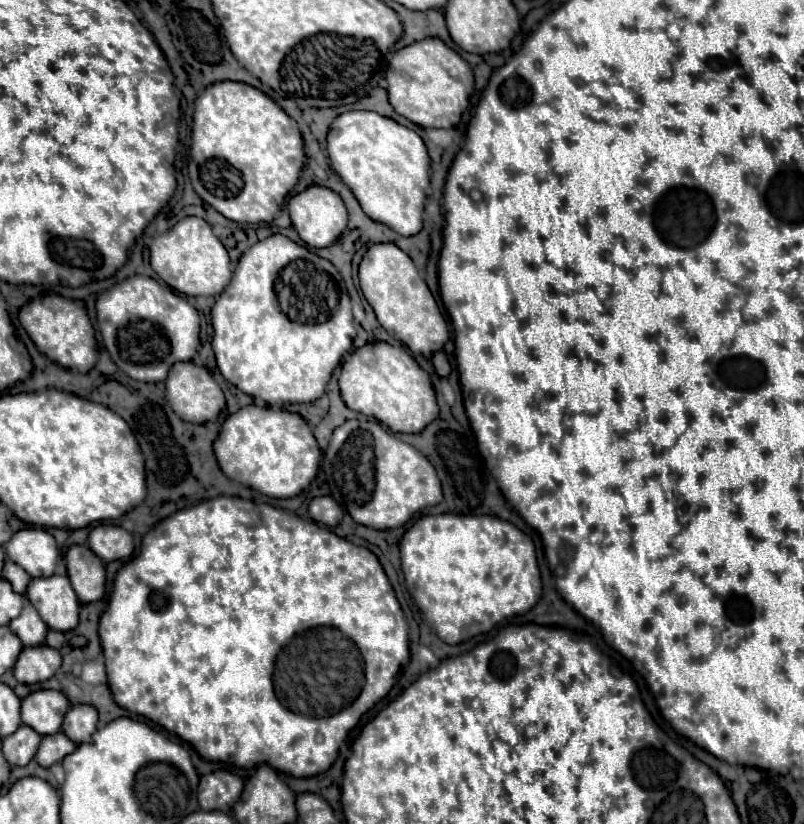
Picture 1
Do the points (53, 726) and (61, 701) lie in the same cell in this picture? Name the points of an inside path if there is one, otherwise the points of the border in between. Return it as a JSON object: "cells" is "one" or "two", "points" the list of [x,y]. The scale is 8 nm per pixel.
{"cells":"one","points":[[45,707],[45,698]]}

